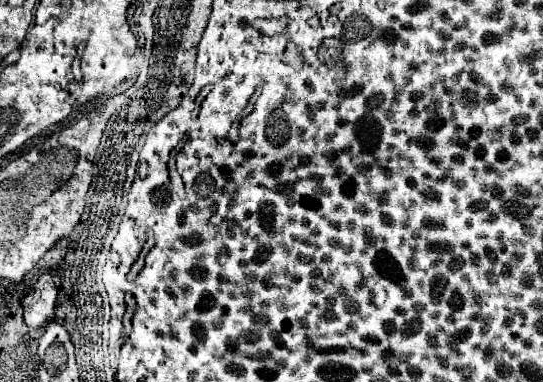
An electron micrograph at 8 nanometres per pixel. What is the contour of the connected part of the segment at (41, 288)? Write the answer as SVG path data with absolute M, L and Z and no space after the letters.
M41 275L33 287L33 293L29 293L23 299L25 323L29 327L43 327L49 321L53 321L55 319L55 299L57 299L55 283L51 281L49 275Z

